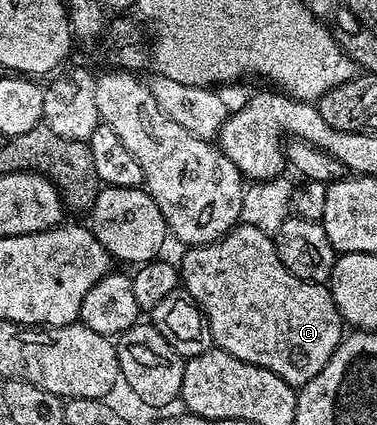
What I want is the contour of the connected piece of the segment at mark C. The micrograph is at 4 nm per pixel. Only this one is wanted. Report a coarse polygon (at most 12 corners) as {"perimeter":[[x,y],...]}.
{"perimeter":[[242,223],[181,285],[229,355],[307,385],[345,336],[330,288]]}

